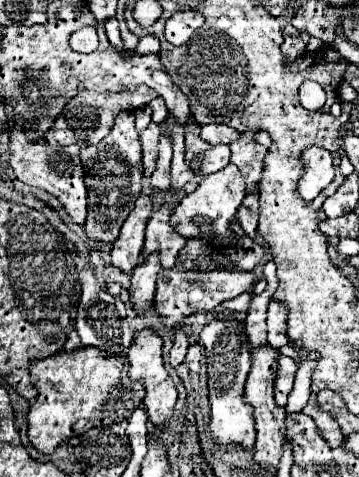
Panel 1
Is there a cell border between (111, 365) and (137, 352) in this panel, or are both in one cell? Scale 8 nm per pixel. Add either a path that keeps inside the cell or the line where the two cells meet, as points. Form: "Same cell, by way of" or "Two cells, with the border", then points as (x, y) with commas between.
Two cells, with the border (126, 353), (129, 364)

